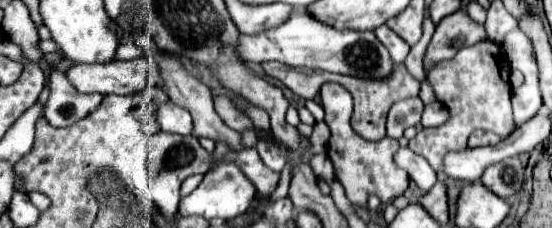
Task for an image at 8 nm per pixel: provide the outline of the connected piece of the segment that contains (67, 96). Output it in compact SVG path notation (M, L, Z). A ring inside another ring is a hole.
M52 69L50 97L44 107L44 117L52 127L70 127L90 115L102 101L102 95L82 95L70 87L64 71Z

